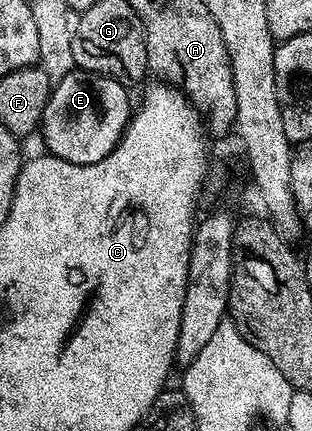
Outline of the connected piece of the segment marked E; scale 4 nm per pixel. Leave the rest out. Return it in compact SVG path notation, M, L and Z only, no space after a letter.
M74 70L68 72L61 80L52 85L47 106L43 110L43 118L39 125L39 136L45 139L44 151L51 156L58 156L72 164L94 164L111 150L121 140L122 134L125 133L125 127L129 125L131 115L131 104L129 108L130 89L126 85L111 77L100 76L99 73Z

